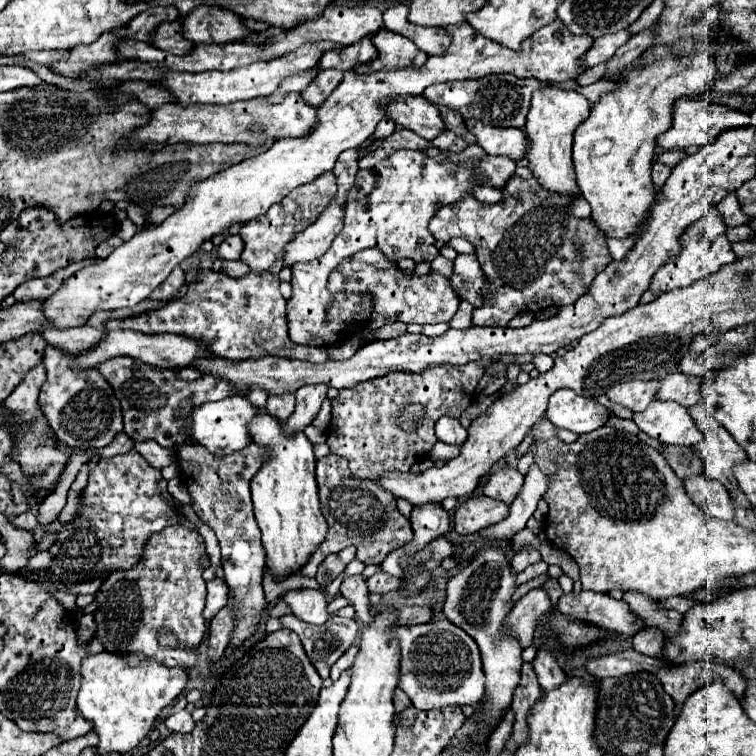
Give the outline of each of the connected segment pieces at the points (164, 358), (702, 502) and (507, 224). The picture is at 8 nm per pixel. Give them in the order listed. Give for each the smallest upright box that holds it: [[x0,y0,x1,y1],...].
[[72,330,210,370],[682,474,734,520],[428,176,612,326]]

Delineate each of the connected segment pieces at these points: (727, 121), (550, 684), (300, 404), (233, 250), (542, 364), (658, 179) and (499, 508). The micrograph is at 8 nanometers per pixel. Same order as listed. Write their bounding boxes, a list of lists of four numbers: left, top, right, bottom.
[[656,98,750,150],[534,648,564,690],[284,384,328,432],[218,236,244,260],[532,354,554,372],[652,162,672,186],[454,494,510,534]]

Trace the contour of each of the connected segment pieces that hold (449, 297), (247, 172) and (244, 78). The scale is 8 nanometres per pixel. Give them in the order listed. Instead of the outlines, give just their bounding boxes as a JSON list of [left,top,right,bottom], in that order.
[[328,248,460,328],[44,20,594,330],[158,42,344,106]]

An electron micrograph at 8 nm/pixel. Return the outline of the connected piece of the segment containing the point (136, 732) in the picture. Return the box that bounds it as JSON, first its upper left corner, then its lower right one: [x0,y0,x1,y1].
[76,654,188,754]

